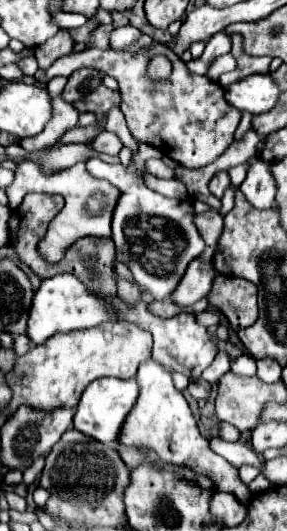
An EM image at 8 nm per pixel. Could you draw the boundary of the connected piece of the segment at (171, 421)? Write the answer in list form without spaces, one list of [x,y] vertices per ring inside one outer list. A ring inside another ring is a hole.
[[[146,360],[138,368],[136,382],[140,388],[138,402],[126,416],[126,422],[122,424],[122,434],[118,436],[120,444],[152,450],[164,464],[176,464],[176,466],[186,466],[190,470],[198,470],[200,474],[210,476],[220,492],[232,494],[238,502],[242,502],[246,494],[252,494],[248,484],[240,480],[236,466],[232,466],[230,462],[226,462],[226,458],[214,454],[208,448],[208,440],[198,432],[196,420],[190,412],[186,398],[182,396],[180,390],[174,388],[170,370],[166,370],[154,360]]]

